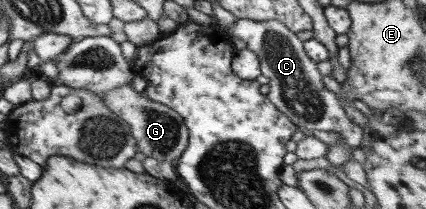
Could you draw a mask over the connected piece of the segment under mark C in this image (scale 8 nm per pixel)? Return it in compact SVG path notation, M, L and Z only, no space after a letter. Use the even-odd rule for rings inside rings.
M237 19L236 26L224 30L227 36L232 32L235 37L247 44L247 47L258 57L262 76L268 78L268 100L278 112L295 126L306 130L322 130L337 132L346 144L358 147L362 140L362 129L350 121L342 108L337 96L324 88L322 75L316 64L305 53L303 42L279 20L251 21Z

